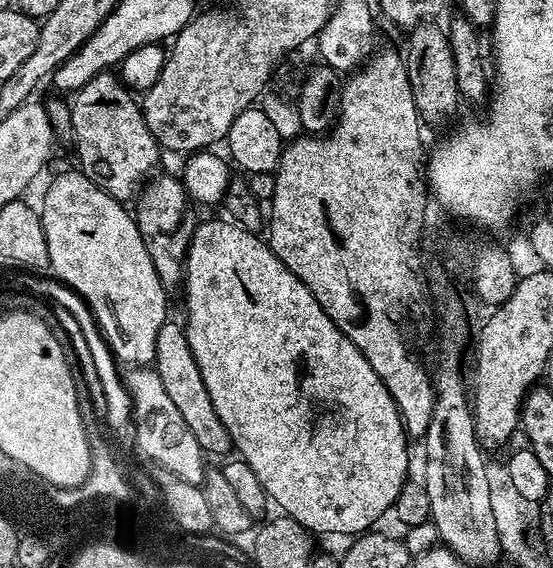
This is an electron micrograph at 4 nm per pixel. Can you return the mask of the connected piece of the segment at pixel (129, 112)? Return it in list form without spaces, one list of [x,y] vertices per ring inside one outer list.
[[[105,72],[94,76],[81,90],[75,91],[70,102],[73,116],[72,137],[74,145],[76,144],[76,154],[80,157],[79,169],[99,190],[106,191],[109,196],[122,203],[139,195],[145,183],[157,173],[156,165],[160,162],[160,154],[162,155],[160,143],[146,124],[141,103],[137,99],[135,102],[131,97],[135,98],[115,73]]]

